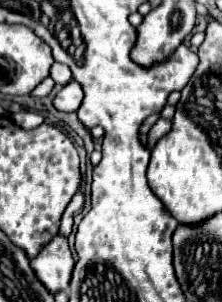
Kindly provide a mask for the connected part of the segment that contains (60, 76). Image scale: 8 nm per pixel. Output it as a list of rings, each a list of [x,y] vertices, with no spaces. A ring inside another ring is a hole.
[[[54,64],[52,70],[50,70],[50,76],[52,76],[52,80],[56,84],[62,84],[62,86],[72,80],[72,72],[70,72],[70,68],[66,64]]]

